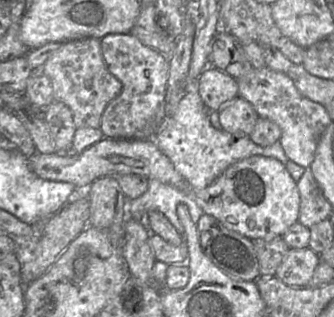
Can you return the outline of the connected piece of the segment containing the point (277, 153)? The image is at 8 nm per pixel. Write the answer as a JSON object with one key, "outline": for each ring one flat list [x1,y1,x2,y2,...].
{"outline":[[187,82,187,87,186,87,186,93,183,96,183,98,180,100,177,109,175,110,175,112,172,115,166,116,162,122,160,122,155,128,154,128,154,134,152,136,152,138,146,138,146,139,152,139,152,141,154,141,154,143,157,145,157,147,170,159,170,161,172,162,172,164,174,165,174,168,176,169,176,171,178,173,180,173,191,185,194,189,196,190,202,190,204,188,206,188,207,186,209,186,213,181,215,181,230,165,251,157,251,156,264,156,264,157,271,157,274,158,278,161,280,161,283,164,286,164,288,162,288,158,283,150,283,148,281,147,280,143,274,143,270,146,266,146,266,147,262,147,259,146,257,144,255,144,254,142,252,142,249,137,246,136,233,136,230,133,224,131,224,130,217,130,215,127,213,127,209,121,209,117,208,117,208,108,205,107,205,105,203,104,199,93,198,93,198,88,197,88,197,83,193,83,193,82]]}

